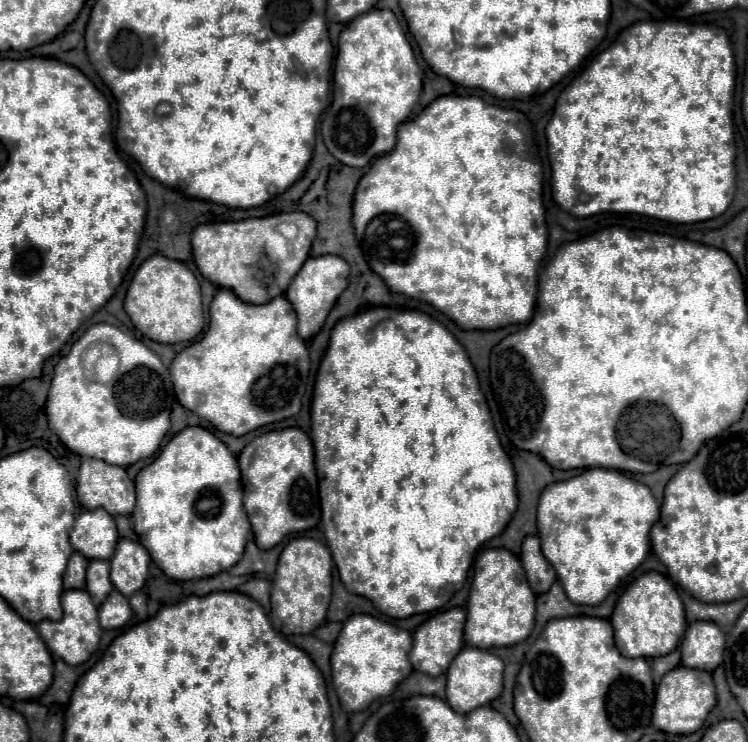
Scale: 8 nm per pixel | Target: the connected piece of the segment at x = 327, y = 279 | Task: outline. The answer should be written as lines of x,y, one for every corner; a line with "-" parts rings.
320,255
320,257
306,259
306,263
302,265
302,269
296,273
296,277
292,279
292,283
286,289
286,299
292,303
292,307
296,311
298,335
302,339
310,339
320,331
334,301
346,289
348,275
350,275
350,265
338,255

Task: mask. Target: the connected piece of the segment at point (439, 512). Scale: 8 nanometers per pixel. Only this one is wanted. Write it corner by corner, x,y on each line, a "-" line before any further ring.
370,307
352,317
344,317
330,331
330,343
316,375
310,415
312,415
312,443
316,455
322,525
328,549
334,557
334,563
338,567
340,579
346,585
346,589
350,593
368,597
384,615
396,619
406,619
414,613
426,613
446,605
448,599
462,589
476,549
488,539
496,537
508,525
518,503
512,461
500,445
488,403
478,385
478,375
464,347
440,321
422,311

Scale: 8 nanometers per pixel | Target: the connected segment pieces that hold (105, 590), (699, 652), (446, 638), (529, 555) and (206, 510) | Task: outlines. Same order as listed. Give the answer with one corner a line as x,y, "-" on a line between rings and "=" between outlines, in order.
102,559
90,561
86,569
86,591
90,593
92,601
98,605
108,597
108,593
112,591
108,561
102,561
=
694,621
688,625
682,643
682,665
684,667
696,667
702,671
714,671
724,653
724,633
722,629
712,621
=
460,607
436,613
428,621
424,621
416,633
414,633
414,645
410,649
410,663
416,671
422,671
426,675
438,677
446,673
448,663
456,657
456,653
462,649
462,631
464,631
464,619
466,611
=
530,535
524,539
520,561
522,561
522,567
526,571
528,585
536,595
548,591
548,587
556,581
556,571
548,563
548,559
544,559
544,555
542,555
538,535
=
184,427
166,443
158,457
136,475
136,507
132,521
140,543
144,543
150,557
156,559
154,563
170,579
202,579
234,567
252,536
249,518
242,505
242,483
236,455
210,429

